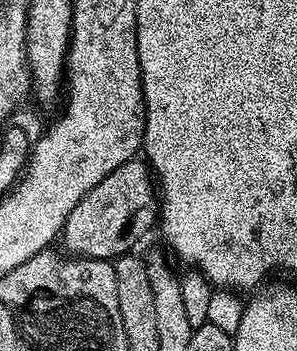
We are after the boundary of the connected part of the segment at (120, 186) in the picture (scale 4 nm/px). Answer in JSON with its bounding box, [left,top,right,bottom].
[60,159,160,261]

